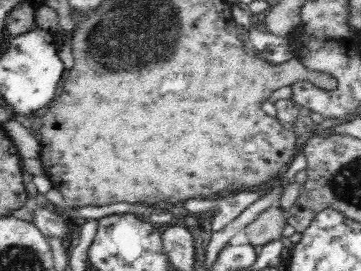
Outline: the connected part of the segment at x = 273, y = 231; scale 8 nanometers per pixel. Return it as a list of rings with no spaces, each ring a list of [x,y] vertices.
[[[274,205],[260,213],[246,226],[246,237],[251,246],[264,246],[276,240],[280,241],[286,225],[287,213]]]

